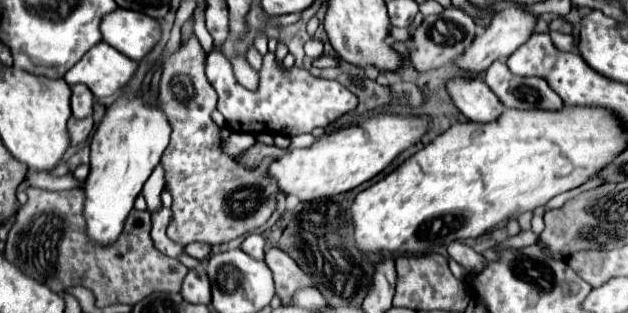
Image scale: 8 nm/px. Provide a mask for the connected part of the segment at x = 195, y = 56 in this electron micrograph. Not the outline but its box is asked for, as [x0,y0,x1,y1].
[159,38,279,246]

